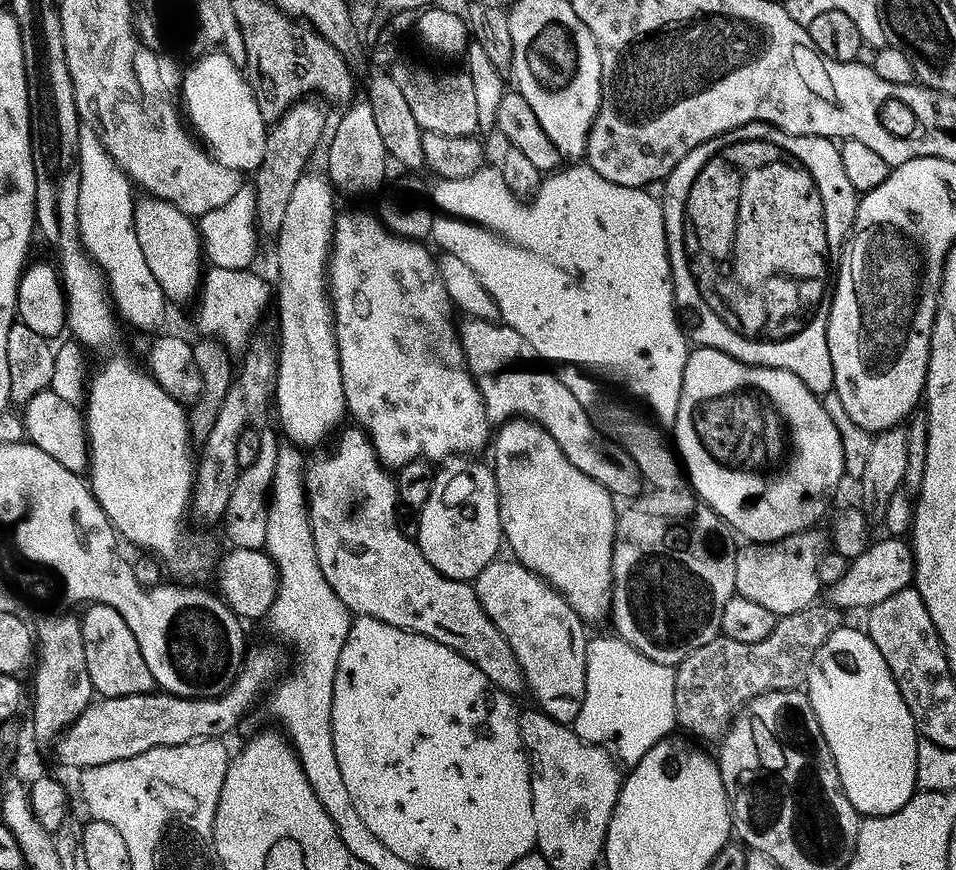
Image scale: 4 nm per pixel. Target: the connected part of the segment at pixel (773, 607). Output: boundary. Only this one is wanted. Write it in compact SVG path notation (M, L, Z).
M816 531L795 532L781 540L771 540L768 544L745 543L737 551L734 562L736 595L750 602L758 602L758 606L766 606L766 610L773 612L777 618L813 607L817 603L816 595L822 592L818 562L826 551L825 533Z

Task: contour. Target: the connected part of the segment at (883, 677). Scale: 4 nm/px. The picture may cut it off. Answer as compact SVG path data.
M849 626L833 630L808 668L806 695L832 751L846 798L850 798L856 811L865 817L882 816L906 806L918 788L915 776L918 733L914 718L890 674L890 666L886 666L886 658L882 658L867 632Z

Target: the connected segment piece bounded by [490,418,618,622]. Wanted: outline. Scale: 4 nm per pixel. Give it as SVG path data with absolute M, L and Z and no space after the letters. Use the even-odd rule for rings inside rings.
M513 418L501 423L490 440L493 448L490 467L496 478L496 496L500 499L500 531L503 539L512 547L511 555L551 588L563 596L564 601L585 622L600 620L610 612L610 589L612 587L612 547L616 541L617 505L611 492L598 482L586 478L576 468L512 468L512 456L528 456L532 452L532 440L528 435L534 431L531 423Z

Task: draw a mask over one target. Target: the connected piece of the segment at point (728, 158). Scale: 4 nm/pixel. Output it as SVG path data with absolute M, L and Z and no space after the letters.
M755 120L753 124L743 124L732 128L721 136L702 142L668 175L664 186L664 229L668 243L668 261L672 271L672 299L676 305L676 315L684 335L693 345L701 348L722 350L743 364L753 364L763 368L777 368L794 374L813 394L823 397L833 391L834 372L830 366L830 350L826 342L826 292L824 287L830 284L830 269L834 264L834 254L839 253L851 231L853 218L856 216L858 193L850 186L846 170L842 170L840 149L826 136L795 136L775 128L773 124L764 124Z

